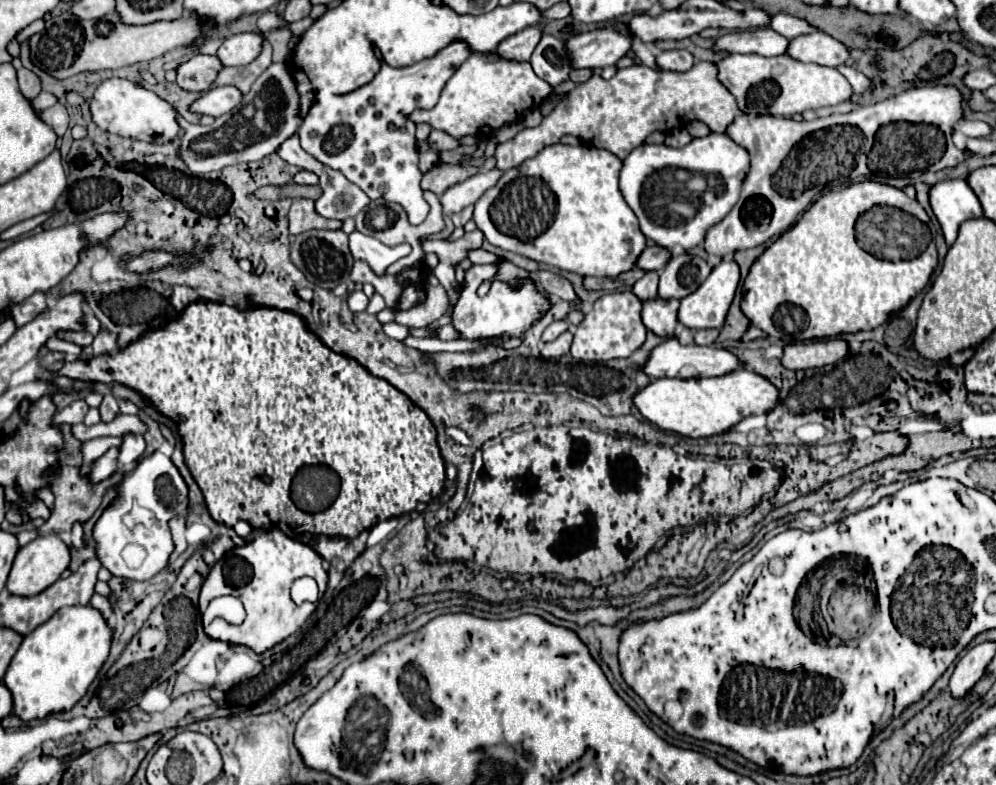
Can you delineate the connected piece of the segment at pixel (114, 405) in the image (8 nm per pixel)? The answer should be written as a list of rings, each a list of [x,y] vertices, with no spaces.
[[[104,395],[104,399],[102,399],[98,411],[100,411],[102,421],[108,423],[108,421],[112,421],[112,417],[116,417],[116,415],[120,413],[120,409],[118,409],[118,401],[116,401],[112,395]]]

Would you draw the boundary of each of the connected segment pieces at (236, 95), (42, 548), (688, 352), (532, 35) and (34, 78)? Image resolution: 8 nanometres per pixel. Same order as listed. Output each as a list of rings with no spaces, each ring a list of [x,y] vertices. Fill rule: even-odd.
[[[232,85],[212,87],[208,93],[204,93],[198,101],[192,103],[192,111],[198,111],[202,115],[220,117],[232,111],[240,101],[242,101],[242,93],[238,87],[232,87]]]
[[[56,533],[46,535],[46,537],[38,537],[34,541],[30,541],[28,545],[24,545],[22,549],[18,549],[16,559],[12,563],[12,571],[8,575],[6,589],[12,595],[32,597],[36,593],[42,593],[48,585],[52,585],[68,565],[70,565],[70,551],[68,551],[66,543]]]
[[[676,337],[666,339],[660,343],[652,353],[646,363],[646,375],[652,379],[660,377],[680,377],[680,379],[690,379],[690,377],[720,377],[736,371],[738,367],[744,367],[744,363],[730,353],[728,349],[720,347],[700,347],[700,345],[680,345]]]
[[[540,25],[526,27],[522,31],[518,31],[516,35],[510,35],[504,41],[500,41],[496,53],[502,59],[528,61],[530,55],[532,55],[532,49],[536,47],[536,41],[540,41],[540,37],[542,37],[542,27]]]
[[[22,67],[18,71],[18,85],[20,85],[20,91],[24,93],[24,97],[30,101],[40,93],[40,77],[26,67]]]

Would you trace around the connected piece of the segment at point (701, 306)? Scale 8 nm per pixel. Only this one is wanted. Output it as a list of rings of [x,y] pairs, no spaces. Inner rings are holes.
[[[722,259],[712,273],[708,275],[708,279],[688,297],[684,297],[680,301],[680,311],[678,311],[678,321],[688,327],[688,329],[720,329],[726,321],[726,313],[730,309],[730,303],[734,299],[734,293],[738,289],[740,283],[740,269],[738,263],[734,259]],[[722,263],[722,265],[720,265]]]

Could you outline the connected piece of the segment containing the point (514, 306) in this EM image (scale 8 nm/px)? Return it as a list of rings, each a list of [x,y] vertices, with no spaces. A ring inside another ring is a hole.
[[[472,265],[466,271],[466,285],[460,291],[460,299],[454,305],[454,327],[462,333],[464,339],[478,339],[478,337],[496,337],[496,335],[510,335],[520,337],[536,319],[540,319],[550,309],[550,299],[538,291],[534,279],[526,281],[518,291],[510,285],[500,283],[494,279],[496,265]],[[490,281],[490,289],[486,295],[478,295],[478,285]]]

